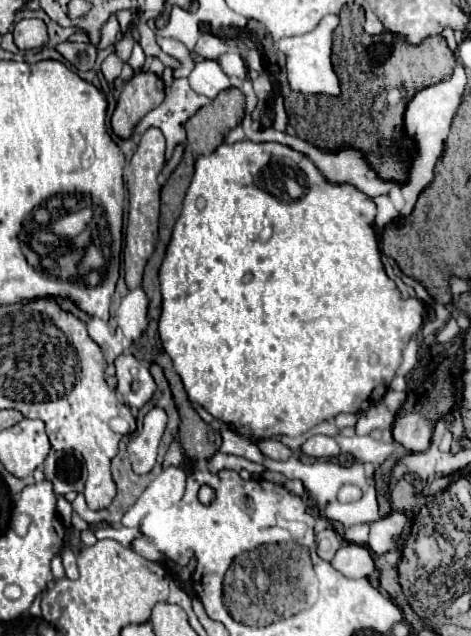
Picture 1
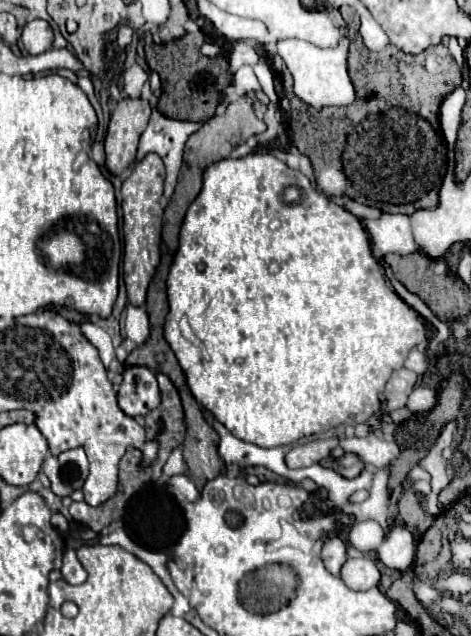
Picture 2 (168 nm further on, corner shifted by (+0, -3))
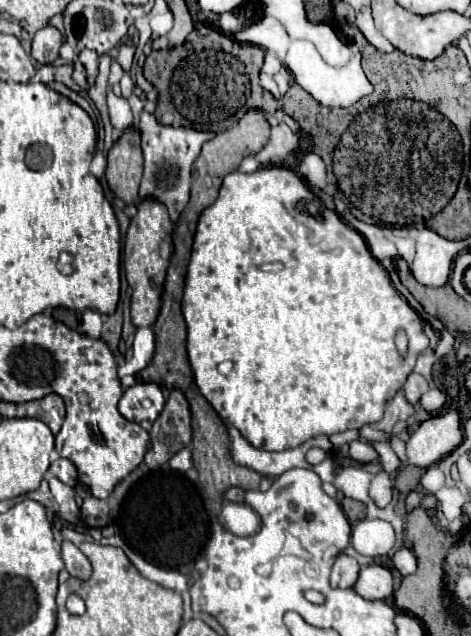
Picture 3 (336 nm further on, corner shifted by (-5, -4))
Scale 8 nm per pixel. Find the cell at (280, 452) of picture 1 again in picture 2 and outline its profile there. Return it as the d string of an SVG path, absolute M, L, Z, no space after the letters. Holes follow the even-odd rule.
M338 436L326 438L326 440L314 440L302 446L294 446L286 454L286 466L288 468L300 468L300 466L310 466L316 464L318 460L326 458L332 448L338 446Z

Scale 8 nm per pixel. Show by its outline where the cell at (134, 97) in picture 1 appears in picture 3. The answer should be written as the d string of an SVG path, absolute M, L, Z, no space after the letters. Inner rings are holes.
M127 129L125 135L107 155L107 183L117 199L125 205L135 205L139 199L139 181L143 169L143 155L139 147L139 133Z

